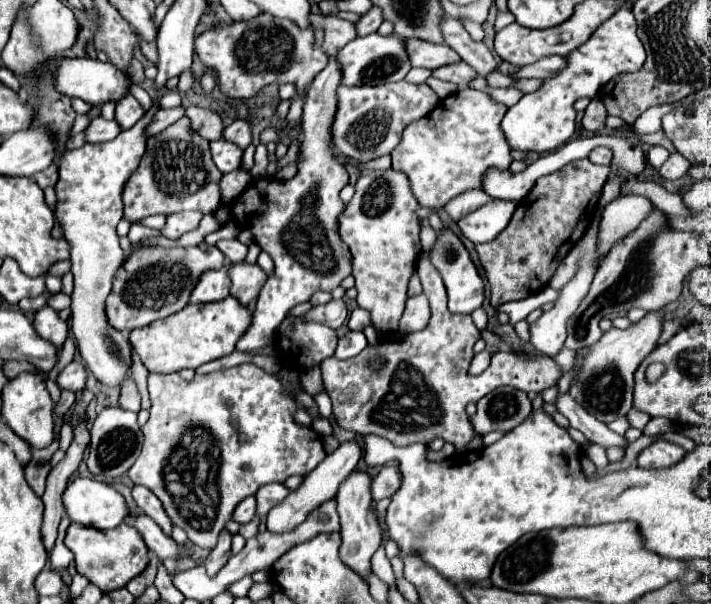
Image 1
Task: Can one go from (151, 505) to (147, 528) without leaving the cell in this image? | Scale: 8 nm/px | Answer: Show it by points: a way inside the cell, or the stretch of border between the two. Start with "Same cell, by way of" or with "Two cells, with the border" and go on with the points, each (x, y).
Two cells, with the border (141, 512), (151, 517), (160, 526), (160, 529), (168, 537), (171, 537)

